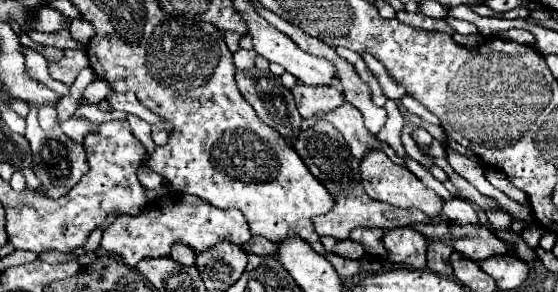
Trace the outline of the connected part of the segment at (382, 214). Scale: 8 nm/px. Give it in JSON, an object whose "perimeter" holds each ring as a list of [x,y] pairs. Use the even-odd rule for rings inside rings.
{"perimeter":[[[326,120],[316,122],[312,128],[304,130],[298,134],[296,140],[292,140],[292,148],[300,154],[300,158],[304,160],[304,164],[308,166],[308,170],[328,188],[328,192],[336,198],[334,208],[324,214],[324,216],[316,216],[314,224],[316,224],[316,232],[320,232],[320,236],[332,236],[332,238],[348,238],[350,230],[356,226],[368,226],[368,228],[398,228],[398,226],[414,226],[420,222],[434,222],[432,218],[428,218],[424,212],[420,210],[398,210],[394,206],[376,202],[372,198],[368,198],[360,186],[360,162],[356,158],[352,158],[342,134]]]}

